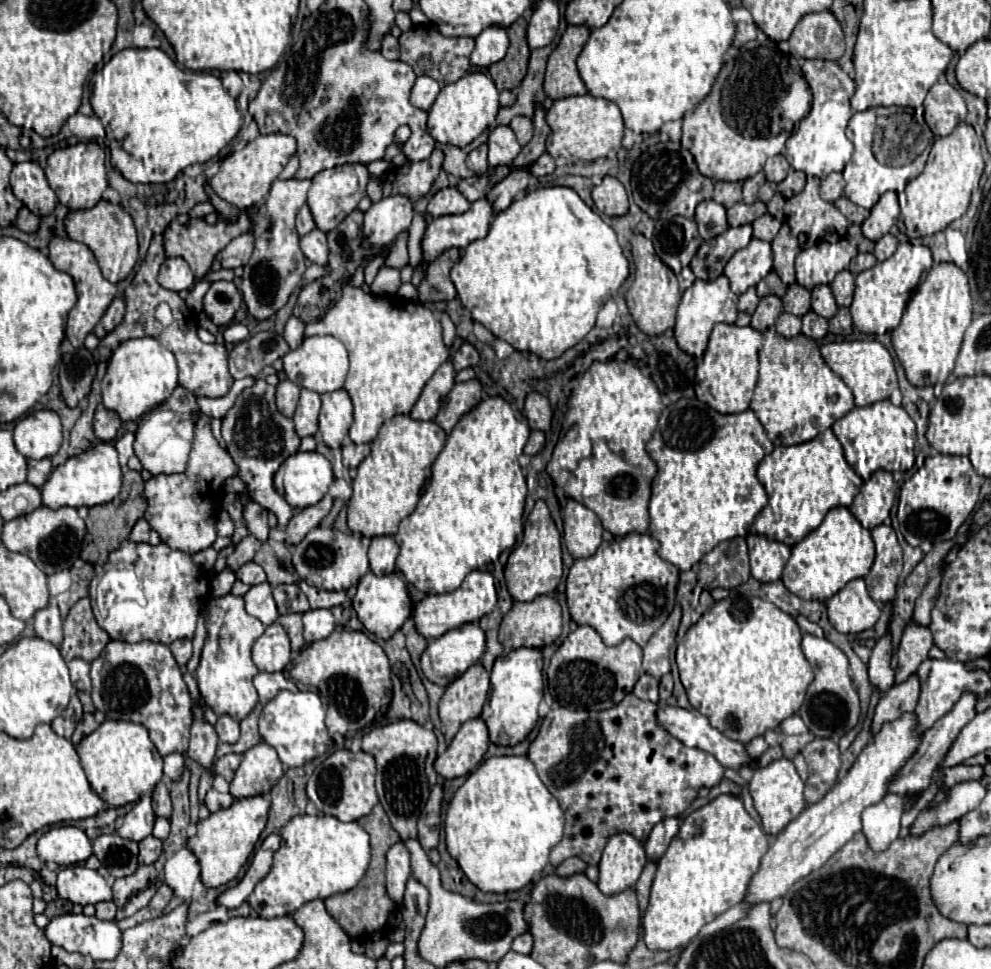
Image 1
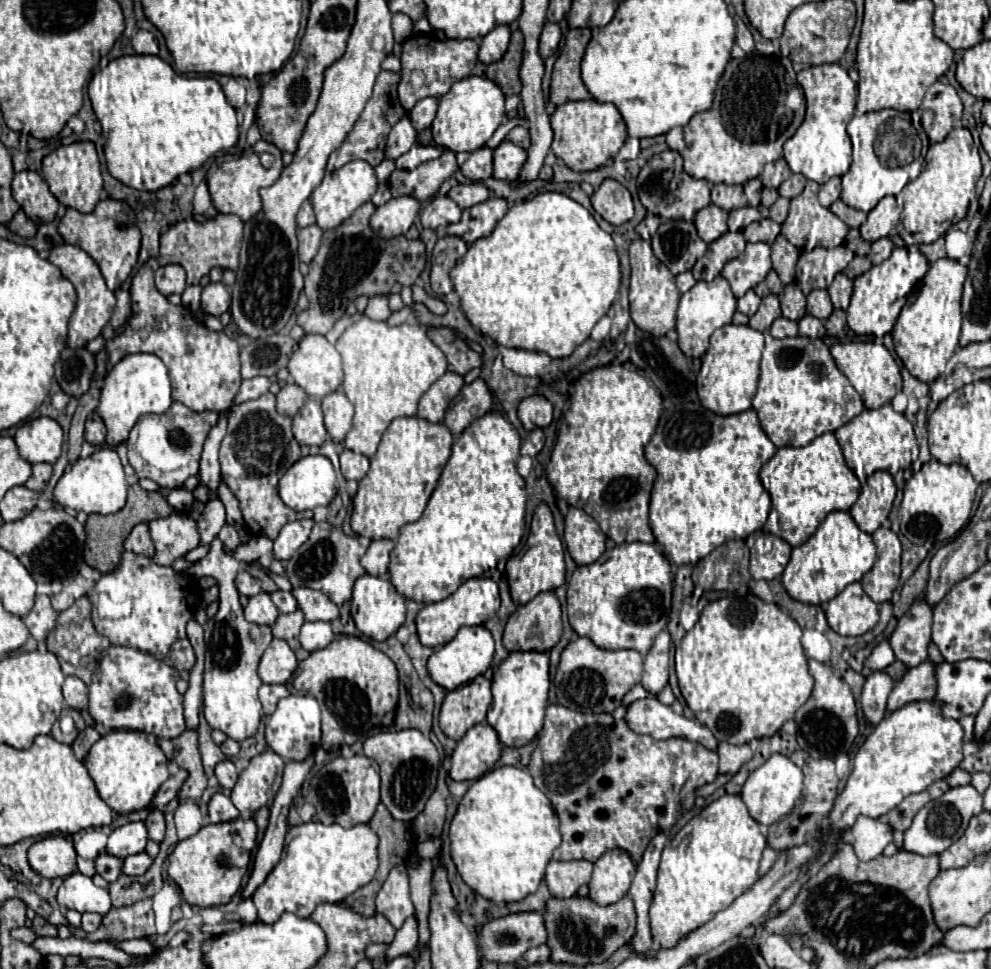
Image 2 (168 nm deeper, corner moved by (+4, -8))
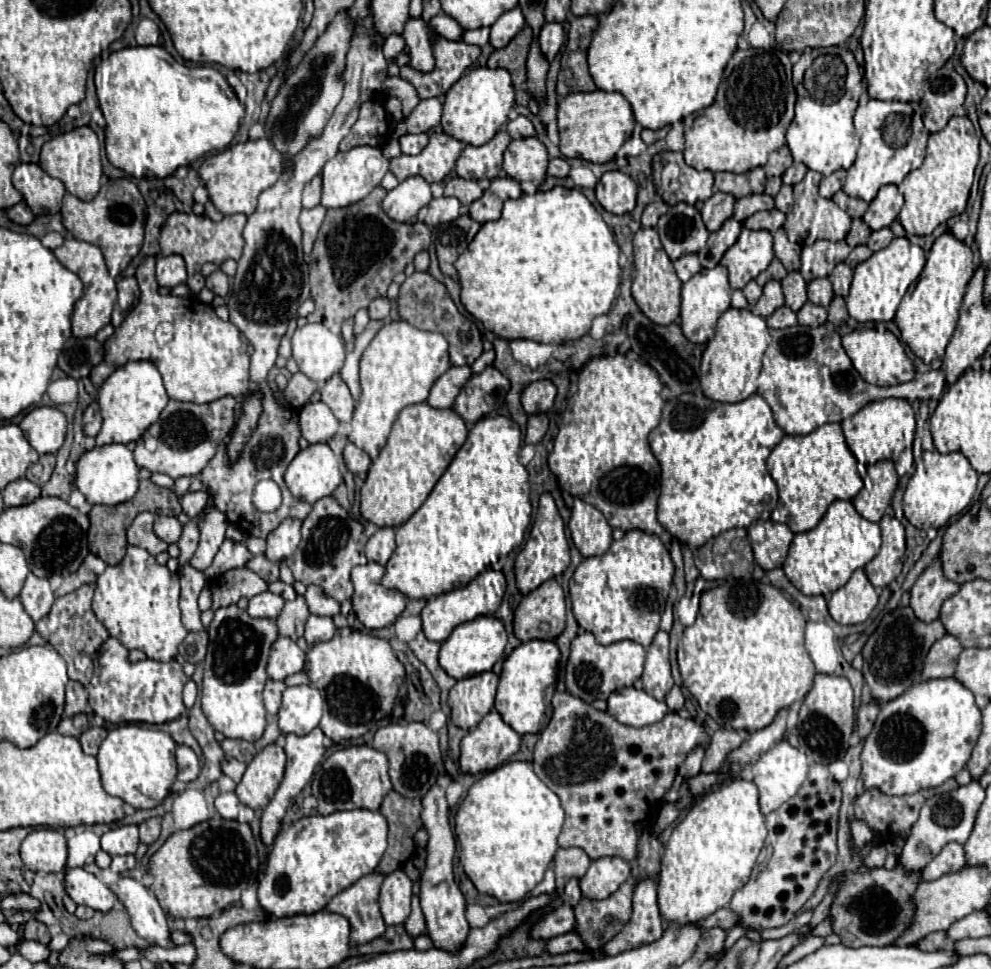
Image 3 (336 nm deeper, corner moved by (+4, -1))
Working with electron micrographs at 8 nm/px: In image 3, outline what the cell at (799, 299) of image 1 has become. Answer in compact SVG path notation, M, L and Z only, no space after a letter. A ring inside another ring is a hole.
M790 271L782 279L782 291L784 291L786 305L792 311L798 311L806 303L806 281L800 275L800 271Z

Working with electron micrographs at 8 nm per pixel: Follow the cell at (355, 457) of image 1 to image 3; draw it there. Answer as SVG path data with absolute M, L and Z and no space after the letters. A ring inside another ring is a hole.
M348 443L344 447L344 461L348 465L348 469L354 473L354 475L366 475L366 471L370 469L370 457L366 451L358 449L354 443Z

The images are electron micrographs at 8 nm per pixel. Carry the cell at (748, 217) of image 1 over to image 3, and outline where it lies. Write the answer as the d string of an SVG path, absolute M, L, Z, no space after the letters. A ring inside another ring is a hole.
M766 193L762 195L746 195L742 199L736 201L736 207L734 207L734 219L744 223L750 215L754 215L756 211L770 211L774 209L774 198Z

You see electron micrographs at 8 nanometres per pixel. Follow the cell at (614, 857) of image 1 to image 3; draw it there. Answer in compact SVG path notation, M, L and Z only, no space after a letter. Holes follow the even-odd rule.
M600 857L590 863L584 877L580 877L582 895L588 899L610 897L630 877L630 863L620 857Z

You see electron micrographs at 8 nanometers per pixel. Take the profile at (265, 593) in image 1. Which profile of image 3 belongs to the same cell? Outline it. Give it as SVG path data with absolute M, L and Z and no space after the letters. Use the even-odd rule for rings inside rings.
M266 591L266 593L260 593L256 597L250 599L250 605L248 605L248 615L250 617L268 617L268 619L276 619L278 613L282 611L284 607L284 599Z

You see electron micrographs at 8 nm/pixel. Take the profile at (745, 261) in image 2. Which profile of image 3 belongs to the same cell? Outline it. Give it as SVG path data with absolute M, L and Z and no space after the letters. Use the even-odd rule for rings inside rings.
M742 229L738 241L724 253L722 265L728 269L730 287L742 289L748 281L756 279L774 259L770 231Z

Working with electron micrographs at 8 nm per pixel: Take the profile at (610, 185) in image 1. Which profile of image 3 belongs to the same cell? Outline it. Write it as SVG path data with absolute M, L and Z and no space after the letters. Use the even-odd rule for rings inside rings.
M622 171L604 173L596 185L598 203L616 215L624 215L636 207L636 193L636 183Z

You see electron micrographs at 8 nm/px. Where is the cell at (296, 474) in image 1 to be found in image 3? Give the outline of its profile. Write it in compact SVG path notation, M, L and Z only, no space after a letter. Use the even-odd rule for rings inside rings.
M314 443L302 449L284 473L286 487L290 493L306 503L332 495L342 483L338 469L338 457L326 443Z

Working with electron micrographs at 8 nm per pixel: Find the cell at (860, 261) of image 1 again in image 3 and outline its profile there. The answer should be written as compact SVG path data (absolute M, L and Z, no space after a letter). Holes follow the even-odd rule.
M858 245L858 247L852 249L852 253L850 253L850 257L846 259L846 263L848 263L850 267L856 267L858 263L866 261L870 255L872 255L872 251L870 251L866 245Z

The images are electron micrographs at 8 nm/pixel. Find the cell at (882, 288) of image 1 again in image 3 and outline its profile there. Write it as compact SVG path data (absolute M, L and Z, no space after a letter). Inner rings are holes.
M894 237L886 249L872 253L870 259L856 265L850 295L846 297L850 317L860 323L892 321L906 289L919 278L925 263L926 256L921 247L910 243L906 237Z

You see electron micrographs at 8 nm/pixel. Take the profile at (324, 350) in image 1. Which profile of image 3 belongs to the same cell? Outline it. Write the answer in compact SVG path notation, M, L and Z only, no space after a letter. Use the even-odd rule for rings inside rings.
M308 323L292 337L292 357L306 377L322 383L342 369L346 351L342 339L322 323Z

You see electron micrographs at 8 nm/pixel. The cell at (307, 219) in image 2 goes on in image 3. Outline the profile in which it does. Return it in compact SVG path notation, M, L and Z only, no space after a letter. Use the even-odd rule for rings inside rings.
M316 175L316 177L314 177L312 181L308 181L308 183L306 183L306 187L304 187L302 205L304 205L306 209L310 209L310 207L318 205L318 203L320 203L320 195L322 195L322 177L320 177L320 175Z

